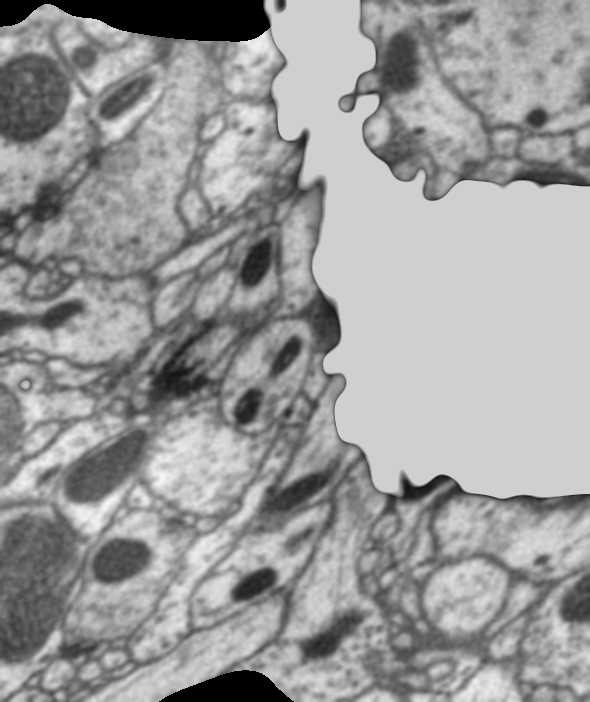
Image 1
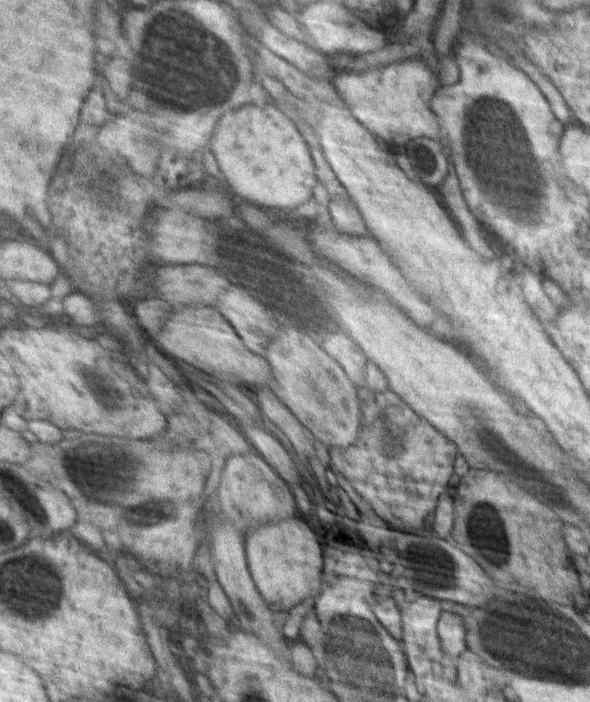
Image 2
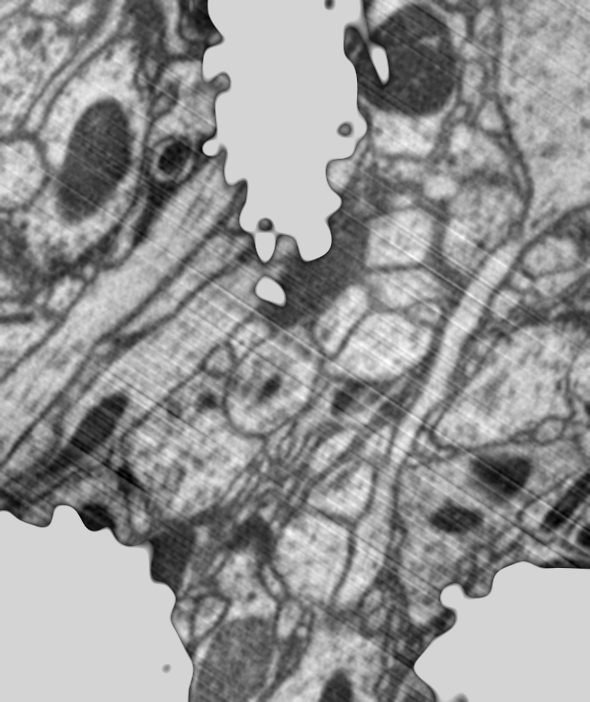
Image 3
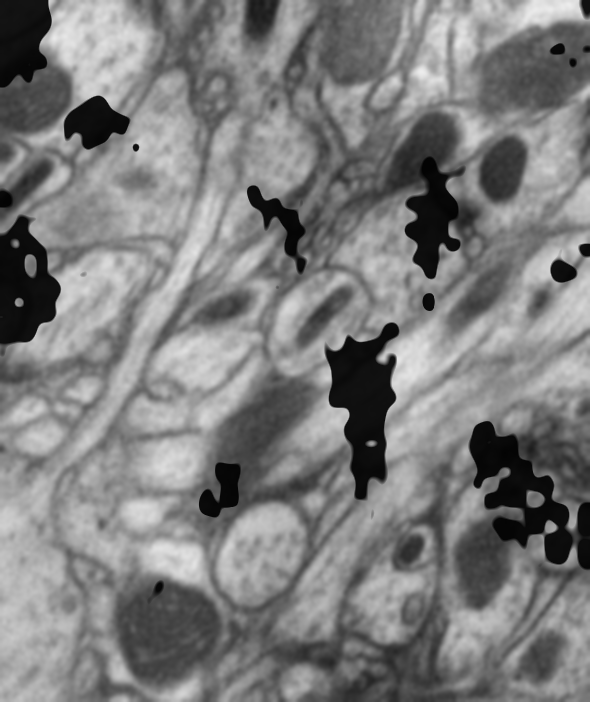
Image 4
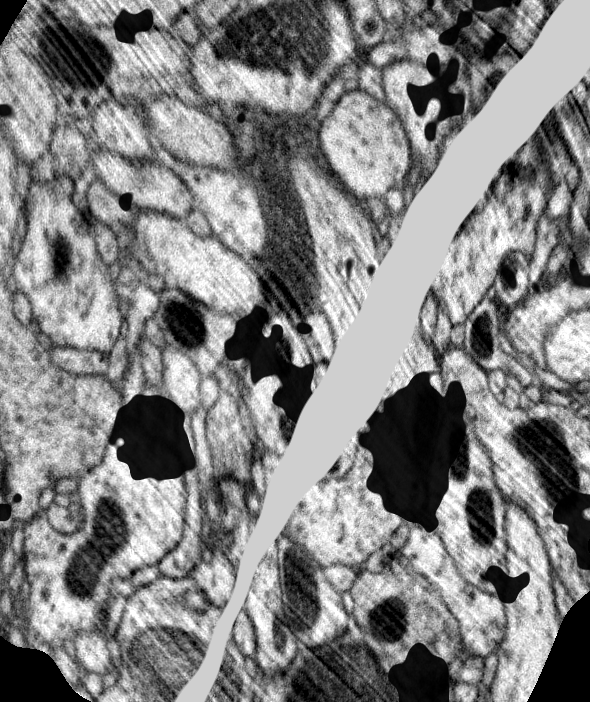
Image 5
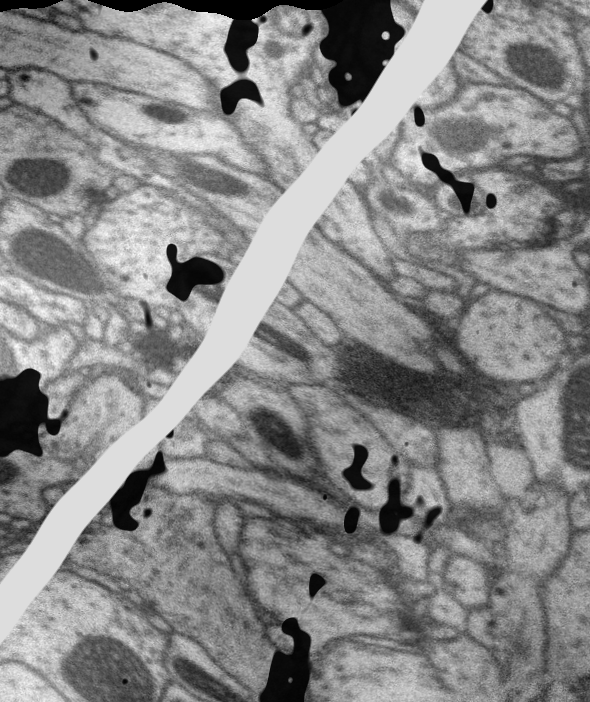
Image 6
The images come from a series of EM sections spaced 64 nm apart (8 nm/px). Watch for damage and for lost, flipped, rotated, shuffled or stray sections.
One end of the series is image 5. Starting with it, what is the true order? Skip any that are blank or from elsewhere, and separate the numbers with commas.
5, 1, 6, 4, 3, 2

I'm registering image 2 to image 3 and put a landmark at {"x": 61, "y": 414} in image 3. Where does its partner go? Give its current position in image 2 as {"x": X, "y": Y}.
{"x": 514, "y": 410}

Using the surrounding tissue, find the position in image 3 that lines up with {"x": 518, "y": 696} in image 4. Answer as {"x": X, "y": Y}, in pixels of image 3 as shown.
{"x": 59, "y": 13}

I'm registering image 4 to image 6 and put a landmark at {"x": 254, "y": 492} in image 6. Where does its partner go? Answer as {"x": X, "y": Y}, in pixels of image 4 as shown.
{"x": 169, "y": 280}

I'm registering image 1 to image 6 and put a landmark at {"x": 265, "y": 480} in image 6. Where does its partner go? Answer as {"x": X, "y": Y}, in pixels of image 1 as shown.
{"x": 234, "y": 242}

